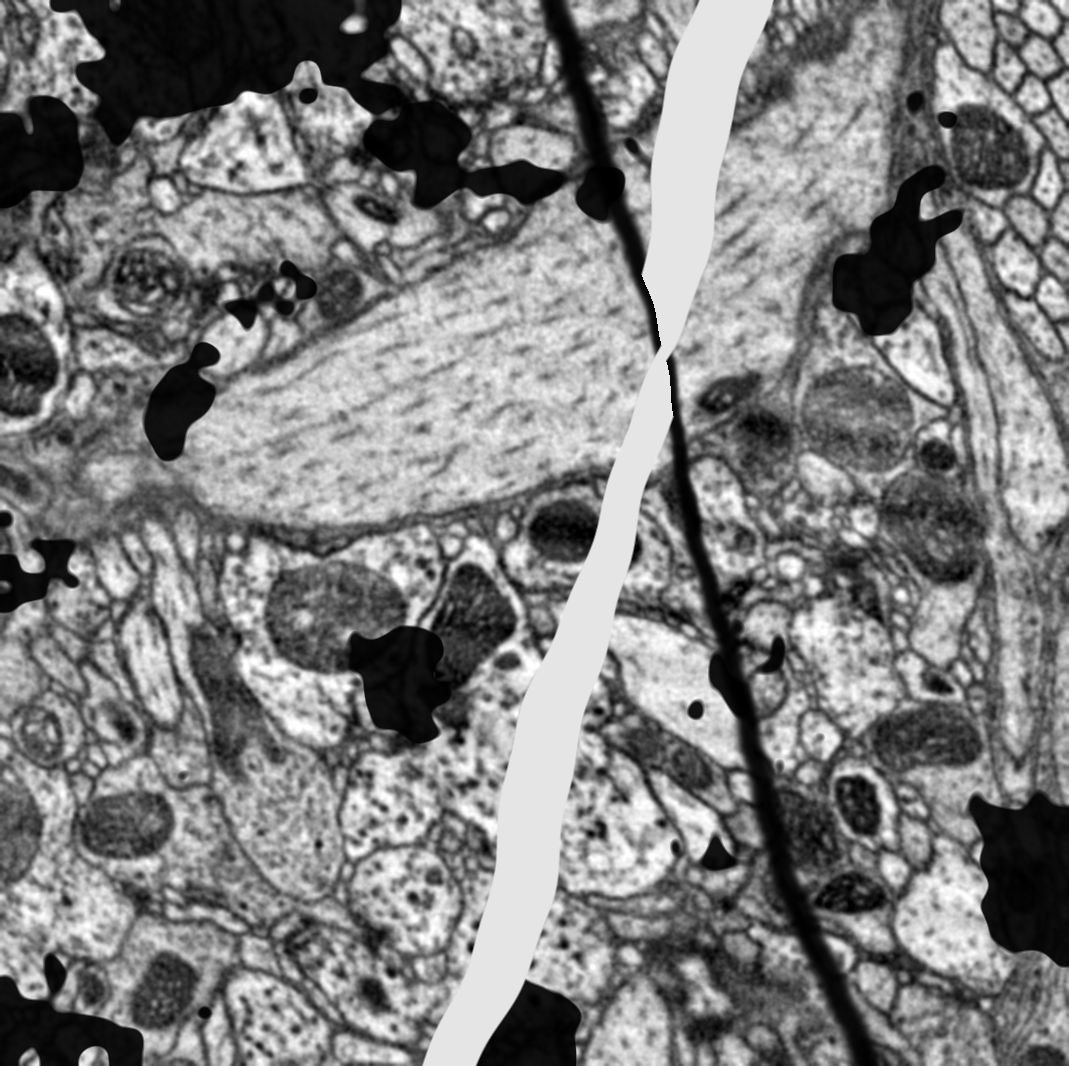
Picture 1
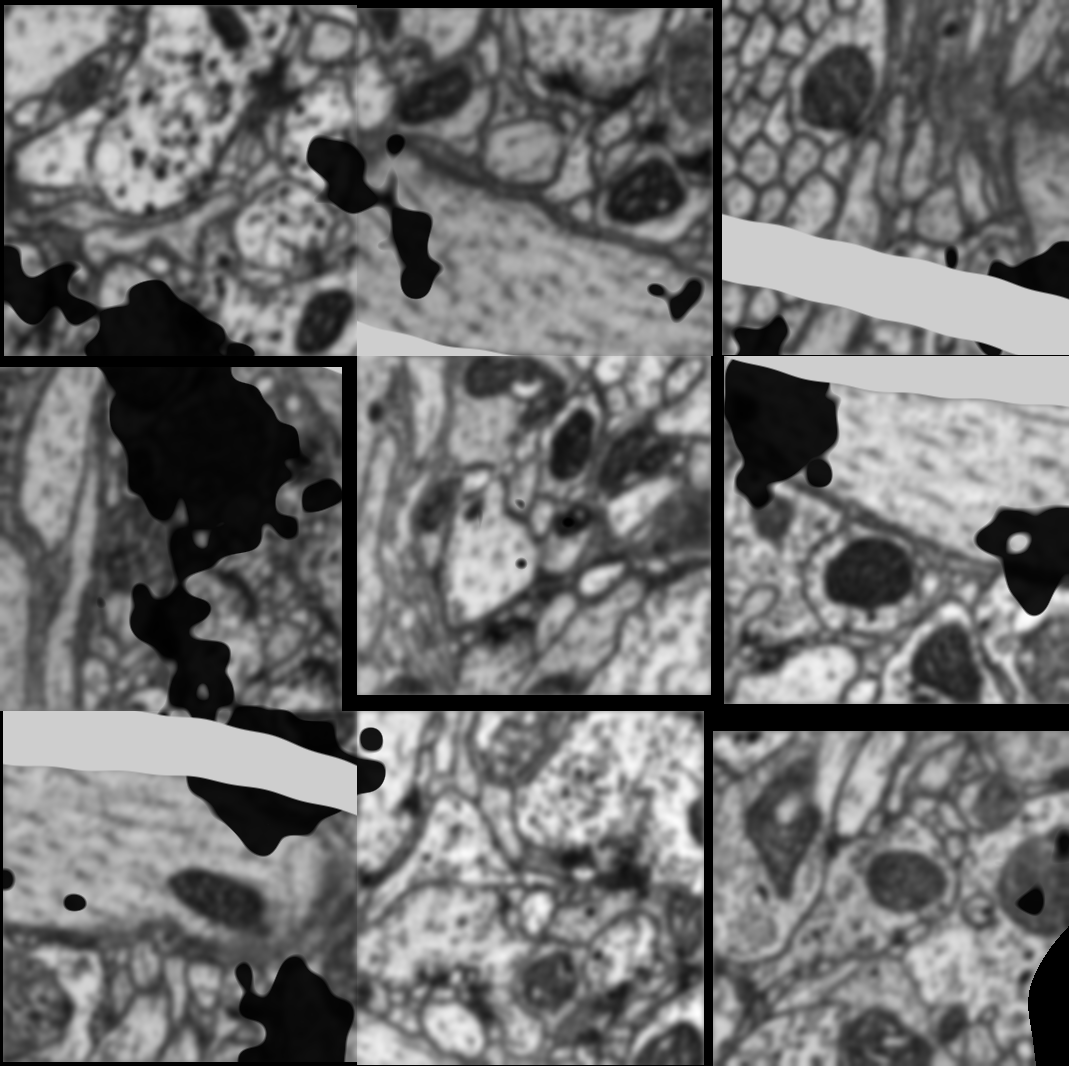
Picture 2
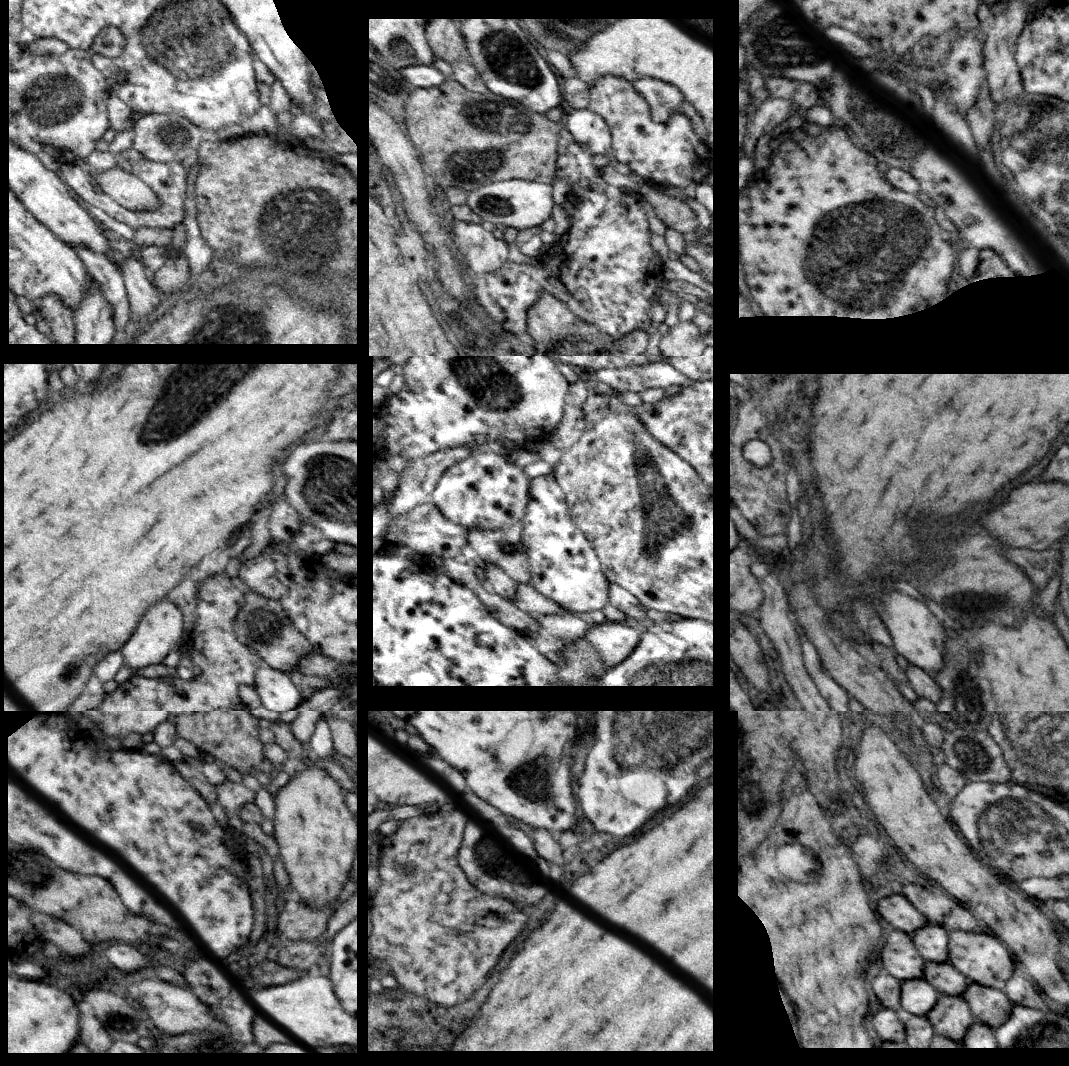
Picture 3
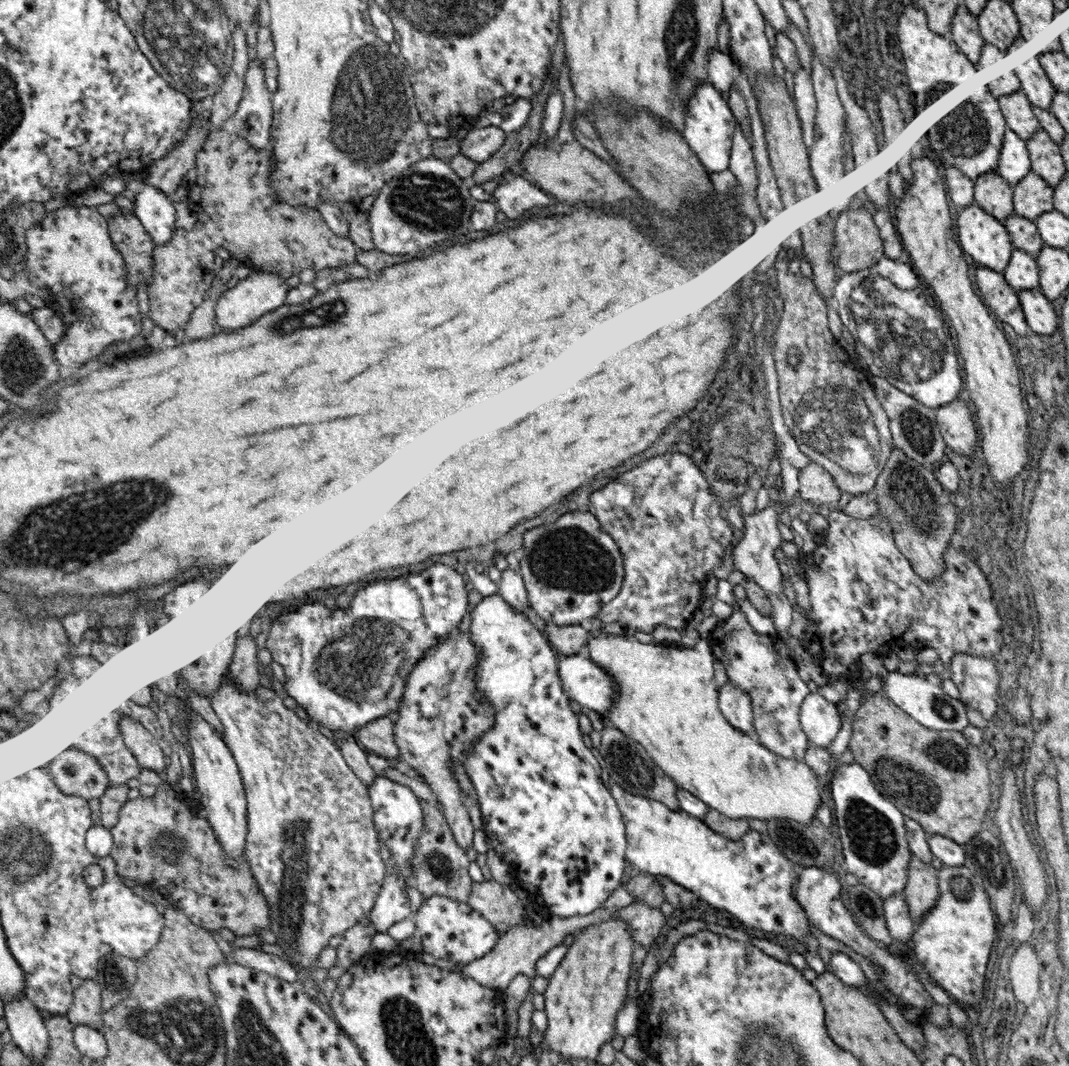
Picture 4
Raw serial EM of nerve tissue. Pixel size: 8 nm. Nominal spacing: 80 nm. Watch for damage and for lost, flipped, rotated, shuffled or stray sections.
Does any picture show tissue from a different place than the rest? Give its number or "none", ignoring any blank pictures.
none

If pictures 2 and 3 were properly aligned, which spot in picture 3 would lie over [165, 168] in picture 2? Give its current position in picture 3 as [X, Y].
[400, 598]

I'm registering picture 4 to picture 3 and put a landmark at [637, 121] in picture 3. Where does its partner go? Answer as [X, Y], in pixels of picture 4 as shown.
[769, 709]

